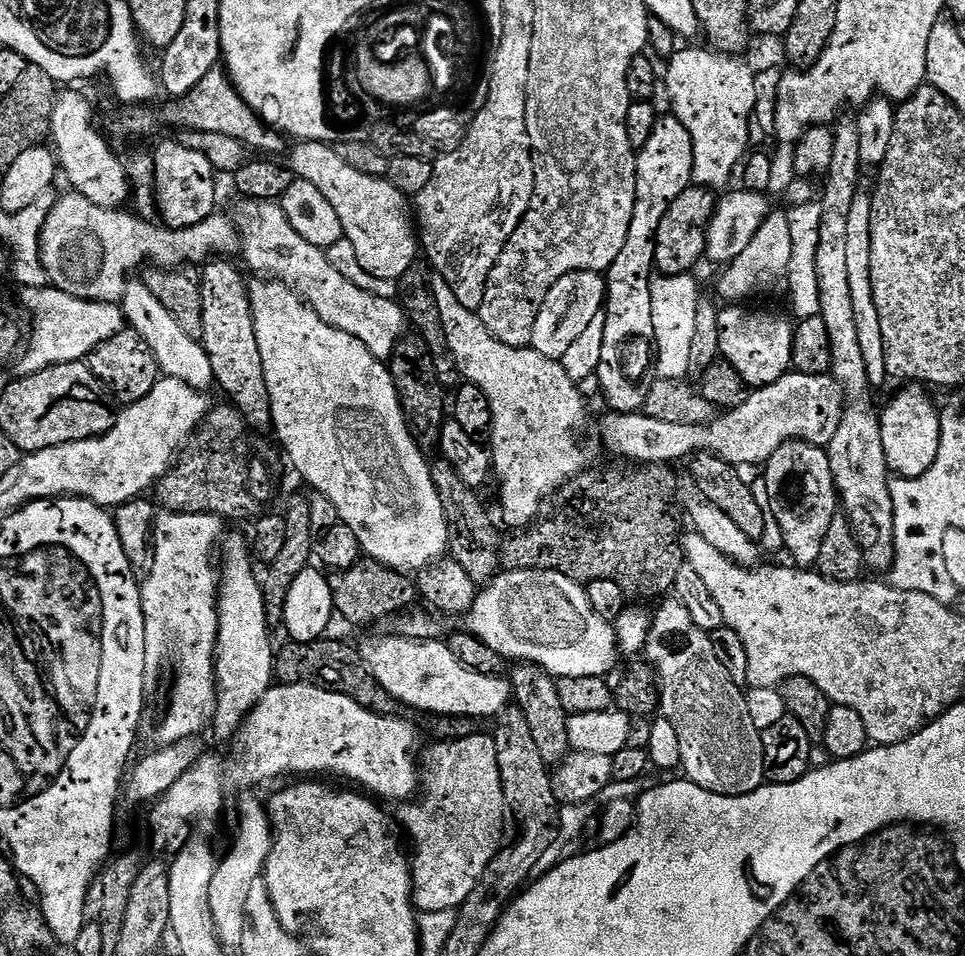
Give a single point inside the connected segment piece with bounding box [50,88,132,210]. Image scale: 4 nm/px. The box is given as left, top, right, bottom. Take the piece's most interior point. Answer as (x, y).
(91, 167)

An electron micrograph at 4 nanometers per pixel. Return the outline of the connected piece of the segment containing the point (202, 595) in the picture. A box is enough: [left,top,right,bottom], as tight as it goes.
[140,511,225,746]

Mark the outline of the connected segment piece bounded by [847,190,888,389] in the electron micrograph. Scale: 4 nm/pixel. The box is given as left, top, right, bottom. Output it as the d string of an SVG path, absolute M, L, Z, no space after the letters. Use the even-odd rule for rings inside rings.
M860 190L854 198L850 218L847 220L847 277L850 280L851 301L854 302L854 317L858 326L858 342L862 342L862 358L866 358L868 383L873 389L886 381L886 358L882 322L878 322L878 306L874 306L874 286L870 282L870 222L872 221L872 198Z

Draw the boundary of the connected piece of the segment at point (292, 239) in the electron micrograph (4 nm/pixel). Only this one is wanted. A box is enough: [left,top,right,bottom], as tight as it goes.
[236,200,408,360]

